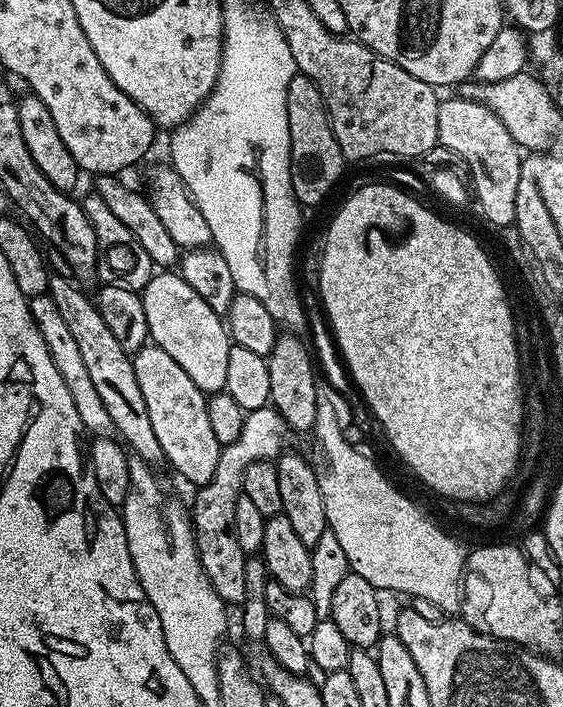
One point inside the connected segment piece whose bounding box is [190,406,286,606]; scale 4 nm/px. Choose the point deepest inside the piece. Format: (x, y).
(222, 560)

